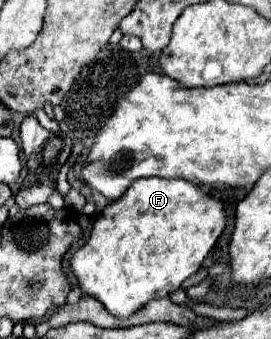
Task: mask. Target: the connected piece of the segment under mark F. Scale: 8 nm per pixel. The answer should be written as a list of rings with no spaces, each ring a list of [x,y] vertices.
[[[142,178],[96,216],[90,238],[70,256],[70,270],[82,294],[100,300],[112,316],[128,318],[146,306],[146,302],[176,292],[186,278],[196,274],[224,226],[226,214],[222,202],[202,194],[198,186],[184,179]]]

